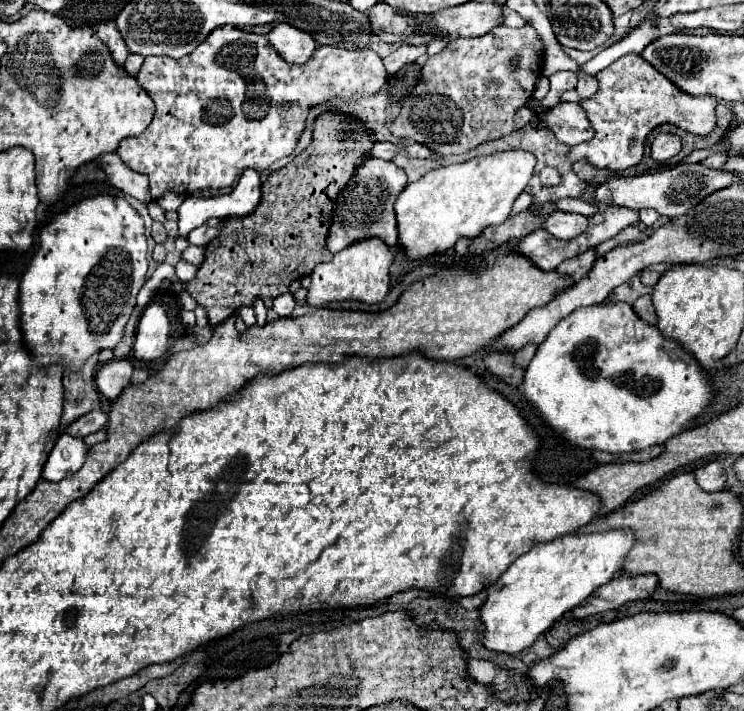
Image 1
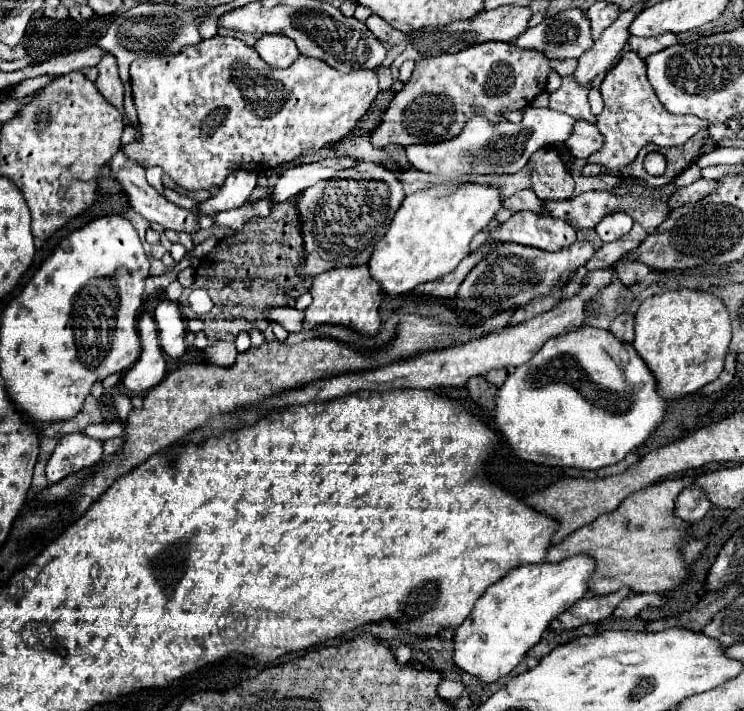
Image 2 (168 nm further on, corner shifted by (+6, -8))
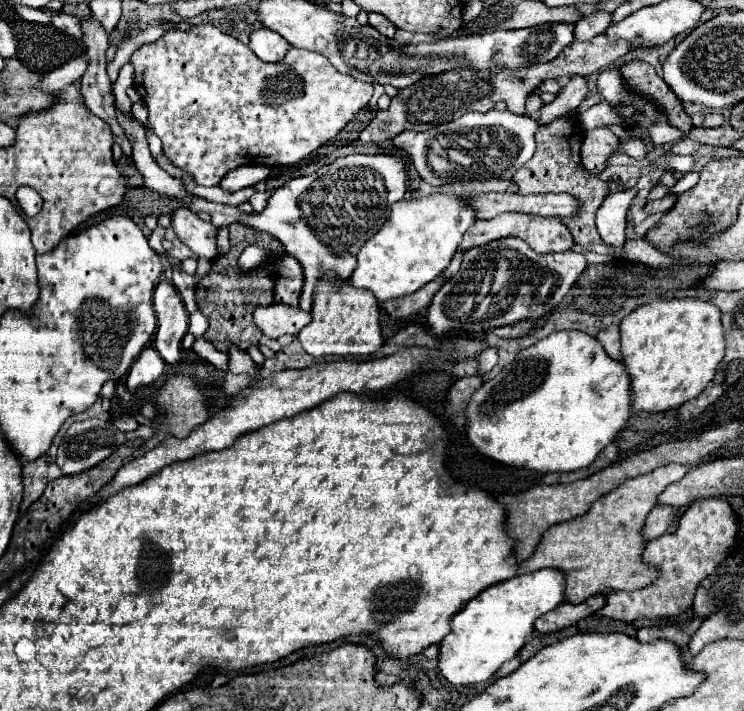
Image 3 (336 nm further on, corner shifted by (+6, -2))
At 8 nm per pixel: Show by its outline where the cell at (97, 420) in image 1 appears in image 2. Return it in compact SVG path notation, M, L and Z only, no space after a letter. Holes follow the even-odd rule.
M112 420L112 422L100 422L100 424L90 424L84 430L86 436L96 438L96 440L108 440L108 438L116 438L124 434L124 424L120 420Z

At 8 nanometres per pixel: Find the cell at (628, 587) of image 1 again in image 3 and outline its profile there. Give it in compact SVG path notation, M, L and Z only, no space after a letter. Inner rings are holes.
M602 594L592 596L586 602L576 604L576 606L574 604L568 604L568 602L562 602L560 606L556 606L548 614L544 614L540 620L536 620L534 622L534 630L540 632L540 634L548 634L548 632L562 630L562 628L572 626L578 620L582 620L582 618L598 612L602 606L604 606L604 596Z

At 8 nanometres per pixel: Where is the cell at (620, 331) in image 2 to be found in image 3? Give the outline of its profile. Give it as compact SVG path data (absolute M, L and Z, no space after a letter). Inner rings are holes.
M614 324L606 330L600 330L596 334L596 340L602 344L604 352L610 358L620 358L620 330L618 330L618 324Z

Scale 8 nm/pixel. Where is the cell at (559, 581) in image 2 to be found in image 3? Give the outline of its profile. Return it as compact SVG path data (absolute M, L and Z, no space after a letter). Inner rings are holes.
M544 568L540 572L514 576L472 598L456 616L452 616L452 632L440 642L438 668L444 680L452 686L490 680L504 662L520 652L534 630L534 620L562 602L562 588L564 576L560 570Z

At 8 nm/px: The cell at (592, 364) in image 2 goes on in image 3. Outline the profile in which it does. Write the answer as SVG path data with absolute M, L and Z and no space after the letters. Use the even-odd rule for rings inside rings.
M562 330L562 332L554 332L554 334L538 340L530 348L524 348L514 362L504 366L498 376L486 380L472 394L472 398L468 400L468 406L466 406L466 438L482 456L492 458L492 460L506 464L506 466L512 466L512 468L526 468L526 470L534 470L534 472L542 472L542 474L546 474L546 472L572 472L572 470L580 470L580 468L590 466L596 460L596 456L600 454L600 450L606 444L610 444L618 436L618 432L626 426L630 414L632 414L632 408L630 408L630 378L628 378L622 362L608 358L608 354L604 354L604 348L600 346L600 342L596 342L586 332Z

